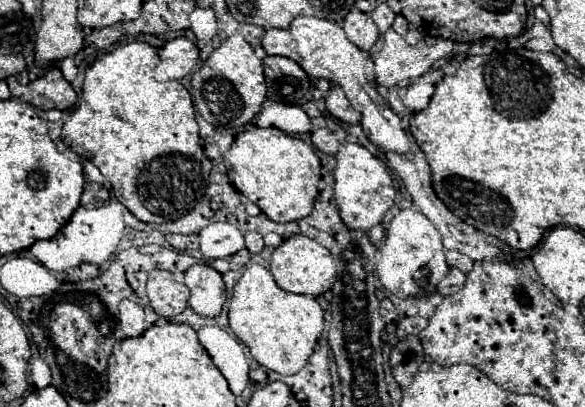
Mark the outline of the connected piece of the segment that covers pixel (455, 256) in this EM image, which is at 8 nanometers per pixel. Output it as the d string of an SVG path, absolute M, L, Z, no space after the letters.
M446 250L446 262L448 262L448 266L454 266L462 272L468 272L472 266L472 258L468 258L456 250Z

